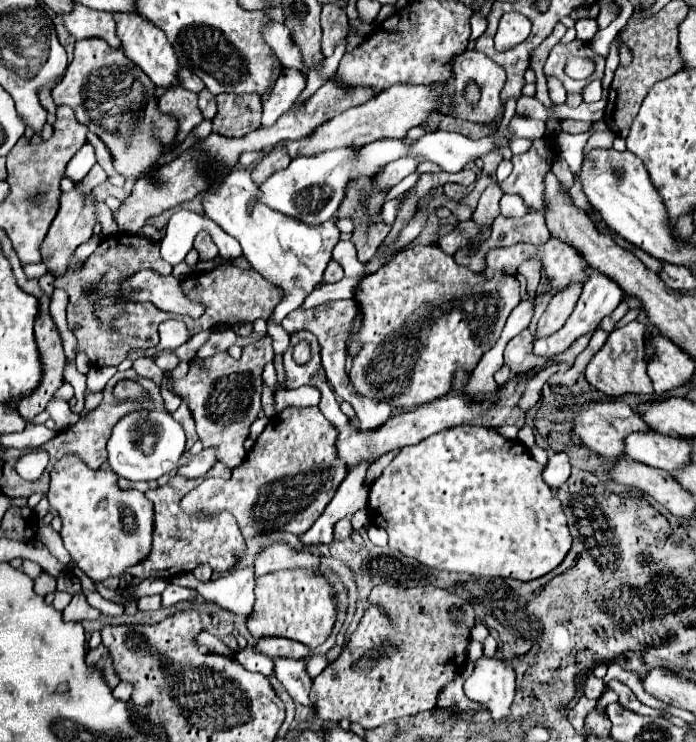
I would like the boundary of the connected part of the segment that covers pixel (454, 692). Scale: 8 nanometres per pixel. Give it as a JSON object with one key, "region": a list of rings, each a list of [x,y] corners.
{"region":[[[467,663],[465,669],[461,671],[461,677],[455,677],[453,681],[449,681],[449,685],[445,685],[445,689],[441,689],[439,697],[437,697],[437,707],[439,709],[459,709],[461,713],[469,713],[469,711],[479,711],[479,703],[473,703],[465,697],[463,693],[463,683],[465,677],[473,671],[473,663]]]}

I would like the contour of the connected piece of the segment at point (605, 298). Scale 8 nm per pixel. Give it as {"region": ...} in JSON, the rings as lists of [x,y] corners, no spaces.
{"region":[[[593,271],[591,277],[589,277],[589,281],[587,281],[585,287],[583,287],[583,293],[581,293],[581,297],[579,297],[579,301],[577,301],[577,307],[575,307],[573,315],[567,319],[567,323],[565,323],[557,333],[553,333],[553,335],[549,335],[549,337],[541,337],[541,339],[535,341],[535,355],[551,357],[551,355],[563,353],[565,349],[571,347],[571,343],[573,343],[577,337],[581,337],[581,335],[585,335],[585,333],[591,333],[591,331],[599,325],[599,321],[601,321],[603,317],[607,317],[607,315],[611,315],[611,313],[615,311],[615,307],[617,307],[621,301],[623,301],[623,291],[619,289],[619,285],[617,285],[611,277],[605,277],[603,273]]]}

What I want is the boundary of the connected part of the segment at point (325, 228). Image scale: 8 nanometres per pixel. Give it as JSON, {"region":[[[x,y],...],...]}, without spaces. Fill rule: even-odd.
{"region":[[[251,167],[233,169],[219,177],[221,181],[211,191],[203,193],[203,205],[205,215],[241,243],[243,255],[247,257],[251,267],[267,281],[283,289],[283,297],[271,317],[275,323],[279,323],[285,315],[301,307],[305,297],[323,283],[323,271],[331,261],[333,247],[339,241],[339,229],[335,227],[335,219],[329,219],[321,225],[305,225],[303,221],[285,217],[283,213],[277,213],[263,203],[257,203],[253,207],[253,213],[249,213],[247,203],[257,195],[259,189],[251,179],[251,171]]]}

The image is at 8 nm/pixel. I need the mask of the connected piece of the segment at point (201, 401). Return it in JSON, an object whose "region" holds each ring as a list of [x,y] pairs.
{"region":[[[265,337],[245,345],[239,359],[221,351],[201,363],[189,363],[189,373],[173,383],[173,391],[181,393],[193,413],[203,447],[215,447],[217,461],[225,463],[229,469],[235,469],[241,465],[241,459],[245,459],[243,443],[249,437],[251,423],[261,411],[261,373],[269,361],[273,361],[273,347],[271,339]]]}

